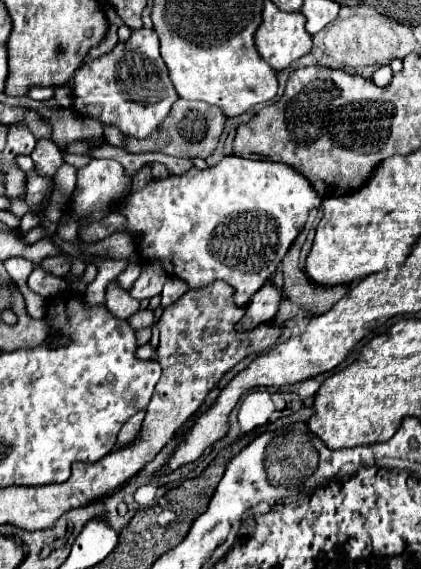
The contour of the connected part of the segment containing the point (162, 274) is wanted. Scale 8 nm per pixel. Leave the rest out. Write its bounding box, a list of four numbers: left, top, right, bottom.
[128,261,166,301]

